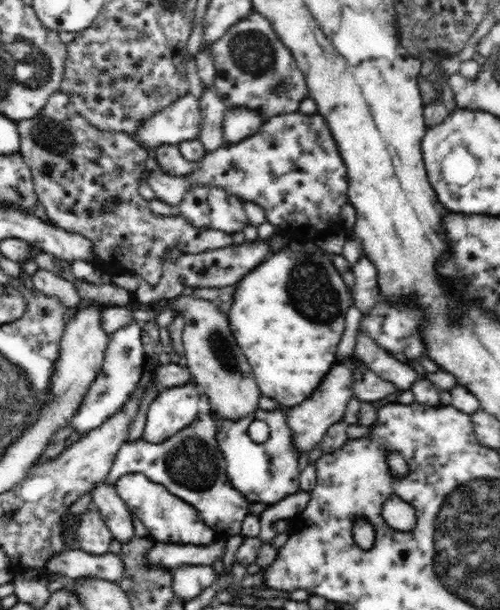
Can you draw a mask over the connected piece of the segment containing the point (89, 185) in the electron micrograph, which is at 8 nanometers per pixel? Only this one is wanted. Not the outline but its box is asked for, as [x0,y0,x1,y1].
[16,90,233,287]

